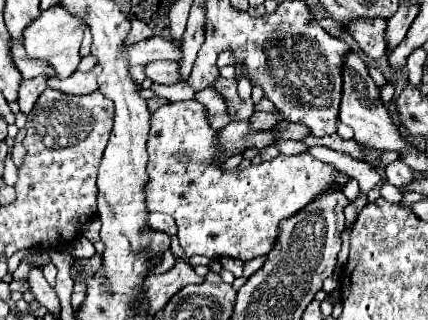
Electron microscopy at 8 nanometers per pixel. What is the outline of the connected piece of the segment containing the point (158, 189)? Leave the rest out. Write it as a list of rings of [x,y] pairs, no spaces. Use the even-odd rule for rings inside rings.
[[[181,101],[161,105],[151,115],[151,131],[147,141],[147,207],[149,211],[163,211],[173,215],[177,221],[177,237],[187,257],[205,255],[209,259],[239,259],[251,261],[259,255],[271,251],[279,237],[279,223],[293,217],[317,197],[329,191],[341,191],[349,177],[337,171],[333,165],[315,159],[311,153],[301,155],[279,155],[273,161],[263,161],[261,165],[251,165],[247,169],[235,168],[223,171],[219,163],[219,139],[217,131],[211,129],[207,121],[207,109],[199,101]]]

